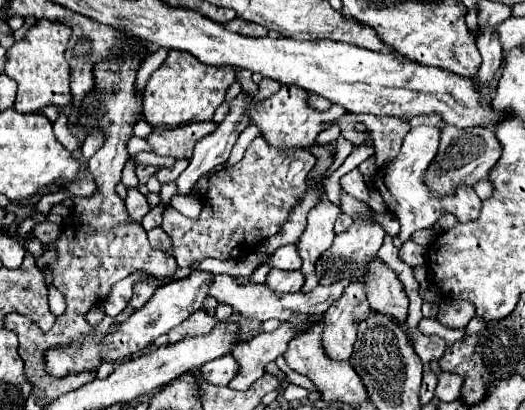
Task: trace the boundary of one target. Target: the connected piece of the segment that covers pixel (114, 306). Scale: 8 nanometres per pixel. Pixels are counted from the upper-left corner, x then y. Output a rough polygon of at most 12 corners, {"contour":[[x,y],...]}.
{"contour":[[147,273],[129,275],[111,287],[103,301],[107,316],[117,317],[129,305],[133,283]]}

